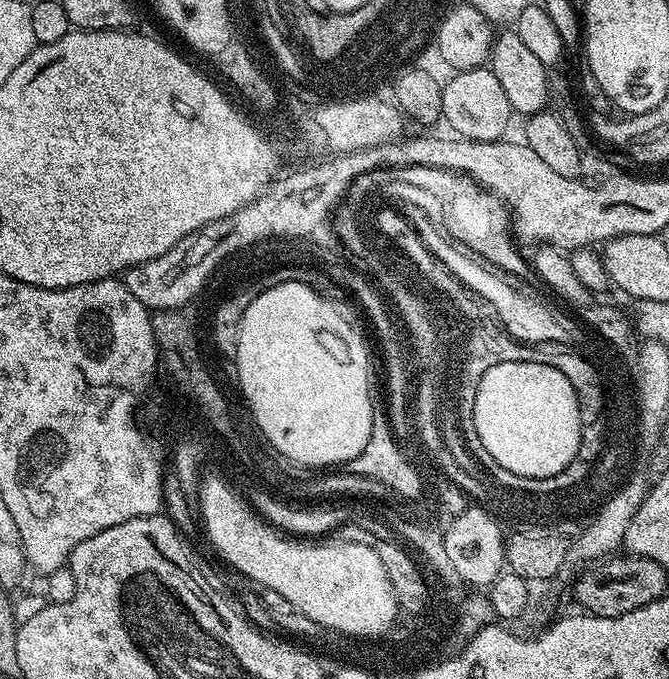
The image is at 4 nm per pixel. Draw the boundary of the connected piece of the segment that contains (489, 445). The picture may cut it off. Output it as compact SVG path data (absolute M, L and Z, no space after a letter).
M511 360L490 367L478 383L472 421L490 458L494 458L494 462L512 478L523 478L528 482L534 478L550 478L567 467L579 450L578 398L574 386L570 386L570 378L566 378L562 370L554 370L554 366L533 360Z

